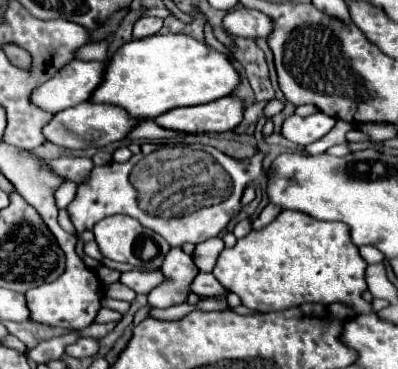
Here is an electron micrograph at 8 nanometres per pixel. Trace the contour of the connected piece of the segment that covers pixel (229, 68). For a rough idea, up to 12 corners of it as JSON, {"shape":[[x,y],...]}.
{"shape":[[187,34],[115,52],[91,102],[135,118],[229,96],[227,54]]}

